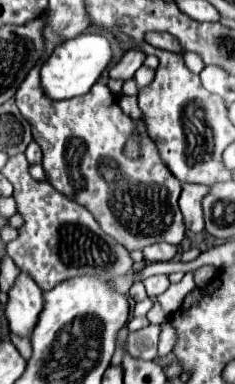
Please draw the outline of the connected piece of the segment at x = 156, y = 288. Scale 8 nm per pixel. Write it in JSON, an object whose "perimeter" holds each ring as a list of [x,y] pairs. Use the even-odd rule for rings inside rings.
{"perimeter":[[[153,275],[153,277],[147,277],[143,283],[145,283],[149,295],[161,295],[169,287],[169,277],[167,275]]]}

